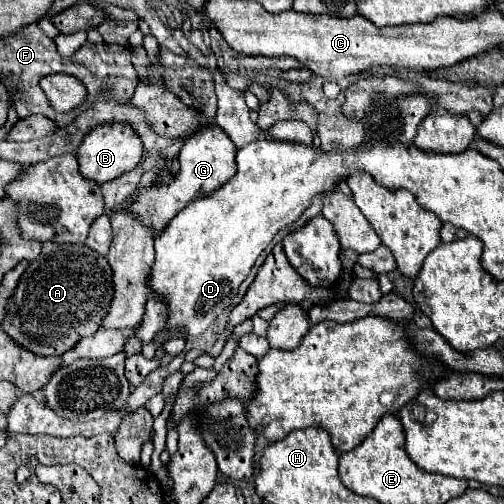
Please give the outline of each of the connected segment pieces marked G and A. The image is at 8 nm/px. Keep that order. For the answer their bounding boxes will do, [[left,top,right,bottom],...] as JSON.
[[129,123,237,237],[1,243,111,355]]

